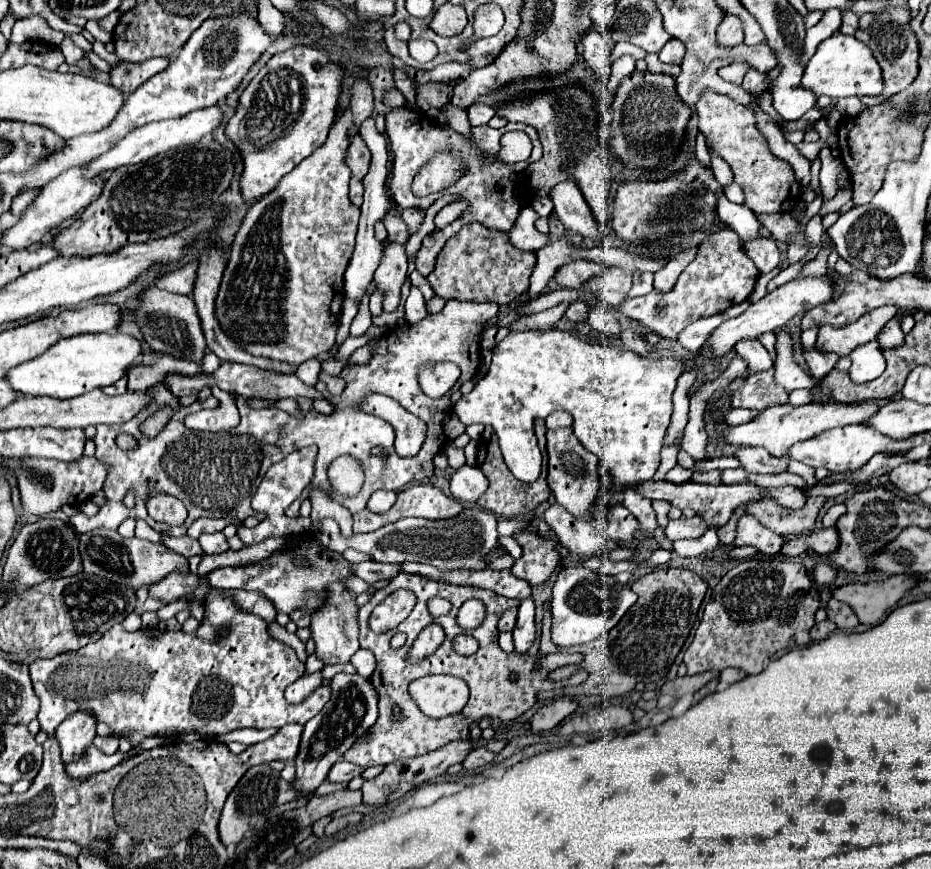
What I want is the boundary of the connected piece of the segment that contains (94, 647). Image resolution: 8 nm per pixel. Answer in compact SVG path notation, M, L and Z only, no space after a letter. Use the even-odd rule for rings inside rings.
M212 588L206 598L206 612L200 628L196 632L170 632L160 628L142 628L136 632L126 632L122 624L114 624L98 642L80 648L78 652L66 652L50 660L34 660L30 664L30 678L34 692L40 698L40 726L44 732L54 736L56 726L76 710L88 710L96 714L98 734L130 736L142 742L152 734L228 734L240 728L282 728L286 724L306 724L314 718L324 704L330 700L330 688L314 690L306 702L290 704L284 698L286 686L298 680L304 672L304 664L298 660L296 652L272 638L268 632L268 622L260 616L238 612L230 604L226 590ZM230 626L226 638L218 638L218 628Z

